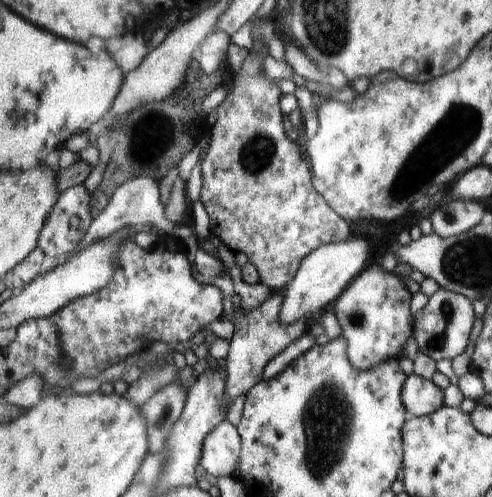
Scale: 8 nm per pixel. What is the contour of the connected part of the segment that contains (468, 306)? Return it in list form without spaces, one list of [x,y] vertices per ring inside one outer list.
[[[439,289],[413,320],[413,340],[416,342],[418,353],[424,354],[434,361],[450,359],[451,361],[463,354],[470,346],[470,333],[476,316],[473,302],[468,301],[462,294]]]

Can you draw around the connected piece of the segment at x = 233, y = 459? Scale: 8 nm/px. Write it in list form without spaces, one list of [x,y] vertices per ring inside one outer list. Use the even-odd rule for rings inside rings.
[[[224,420],[206,436],[199,465],[206,474],[217,479],[231,477],[239,462],[240,452],[241,439],[237,428]]]

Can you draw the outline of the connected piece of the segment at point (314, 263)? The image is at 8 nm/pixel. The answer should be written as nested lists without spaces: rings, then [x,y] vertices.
[[[352,236],[346,241],[322,244],[310,252],[300,264],[296,275],[284,292],[281,309],[281,321],[293,323],[306,317],[330,309],[340,294],[356,279],[356,276],[368,265],[371,257],[369,237]]]

